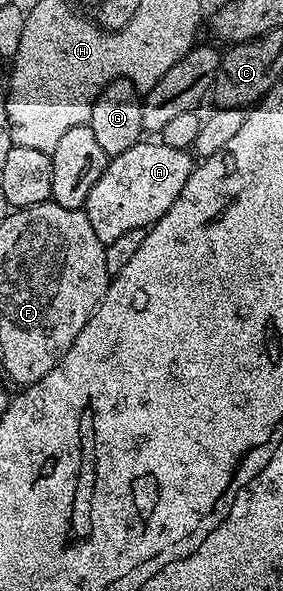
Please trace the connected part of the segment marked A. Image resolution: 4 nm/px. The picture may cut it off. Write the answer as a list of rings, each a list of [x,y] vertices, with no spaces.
[[[139,142],[132,150],[109,157],[106,169],[100,178],[96,178],[96,186],[88,190],[84,211],[102,244],[116,242],[116,238],[128,234],[128,230],[149,229],[161,216],[168,214],[172,202],[180,198],[188,174],[194,169],[195,157],[187,149],[173,148],[161,142],[146,143]]]

